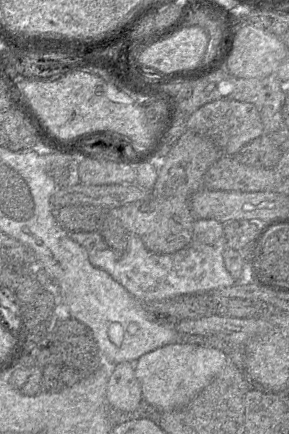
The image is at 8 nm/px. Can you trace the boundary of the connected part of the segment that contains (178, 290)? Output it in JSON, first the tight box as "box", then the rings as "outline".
{"box":[91,219,236,302],"outline":[[[195,219],[191,242],[170,254],[149,250],[136,234],[128,234],[125,252],[116,253],[107,247],[91,252],[91,264],[107,272],[141,302],[163,300],[186,294],[207,294],[218,288],[233,286],[236,281],[227,271],[223,254],[227,248],[224,224],[214,219]]]}

